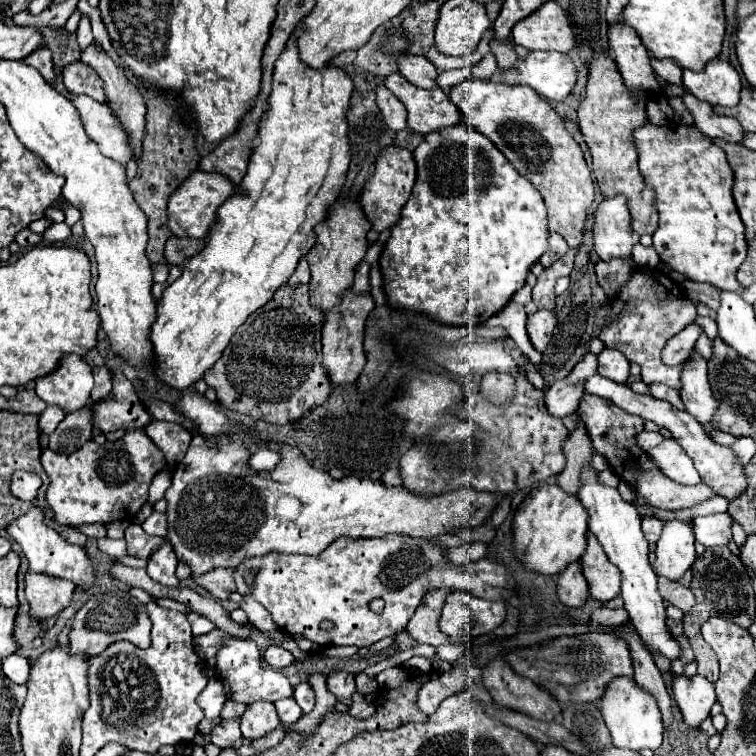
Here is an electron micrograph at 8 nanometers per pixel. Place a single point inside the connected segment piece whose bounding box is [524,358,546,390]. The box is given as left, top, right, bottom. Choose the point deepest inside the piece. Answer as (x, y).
(535, 378)

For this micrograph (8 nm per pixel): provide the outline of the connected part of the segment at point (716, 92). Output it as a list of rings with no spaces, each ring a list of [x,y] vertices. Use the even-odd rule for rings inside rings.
[[[725,60],[707,62],[705,70],[691,72],[683,70],[683,84],[691,90],[693,96],[705,100],[713,106],[735,106],[739,104],[741,92],[741,76],[737,70]]]

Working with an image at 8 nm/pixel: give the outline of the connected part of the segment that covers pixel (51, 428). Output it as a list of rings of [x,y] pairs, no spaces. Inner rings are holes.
[[[47,406],[41,416],[39,416],[39,428],[43,434],[51,434],[55,432],[55,428],[59,426],[59,422],[63,420],[63,416],[67,416],[67,412],[63,412],[63,408],[55,408],[55,406]]]

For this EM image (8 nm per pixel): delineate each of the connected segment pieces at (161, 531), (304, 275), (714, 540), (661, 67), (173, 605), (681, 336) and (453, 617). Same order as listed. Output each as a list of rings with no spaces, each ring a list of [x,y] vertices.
[[[153,510],[151,516],[143,522],[141,528],[143,528],[147,534],[151,534],[151,536],[161,536],[161,538],[165,538],[165,536],[167,536],[167,516],[165,516],[163,512]]]
[[[301,258],[301,262],[299,262],[295,274],[293,274],[291,280],[289,280],[289,284],[295,286],[295,284],[301,284],[301,282],[309,282],[309,276],[311,276],[311,272],[309,272],[309,264],[307,264],[305,258]]]
[[[709,514],[691,520],[695,540],[705,546],[723,546],[731,540],[731,516],[729,514]]]
[[[651,56],[651,64],[653,64],[653,70],[657,72],[657,76],[667,80],[669,84],[681,86],[681,68],[675,60],[655,60]]]
[[[154,598],[153,601],[159,606],[166,609],[177,610],[183,613],[188,613],[191,611],[188,606],[185,606],[184,604],[181,604],[169,598]]]
[[[691,322],[687,328],[683,328],[683,332],[675,334],[663,348],[663,362],[667,366],[675,366],[675,364],[683,364],[689,354],[693,352],[693,346],[697,342],[697,338],[701,336],[701,326]]]
[[[449,592],[443,604],[439,628],[441,632],[449,637],[469,634],[471,626],[471,612],[469,612],[469,602],[471,594],[467,592]]]

